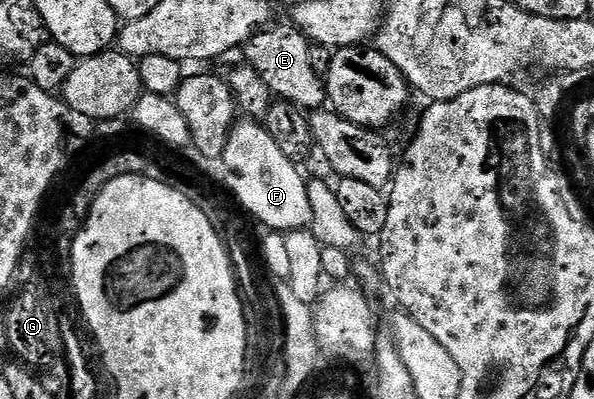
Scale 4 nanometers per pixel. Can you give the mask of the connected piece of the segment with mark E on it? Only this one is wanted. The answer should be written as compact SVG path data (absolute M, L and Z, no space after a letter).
M294 25L287 27L268 26L258 31L245 44L245 62L269 85L272 96L295 104L300 109L319 109L328 102L327 88L324 80L309 65L308 54L310 42L306 35Z

